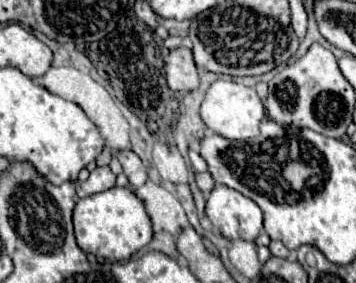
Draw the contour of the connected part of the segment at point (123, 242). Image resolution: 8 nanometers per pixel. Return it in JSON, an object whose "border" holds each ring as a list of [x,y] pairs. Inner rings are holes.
{"border":[[[110,188],[86,198],[78,198],[74,206],[74,234],[76,242],[86,254],[94,254],[114,260],[128,260],[134,252],[144,248],[152,240],[150,216],[144,210],[144,202],[136,198],[130,188]]]}

